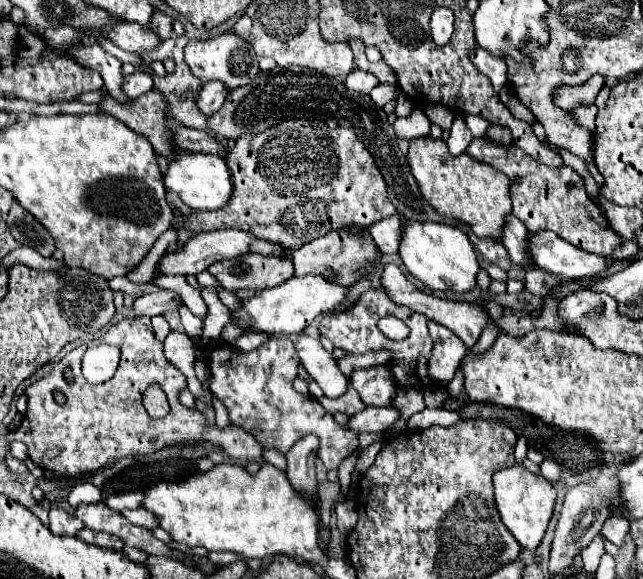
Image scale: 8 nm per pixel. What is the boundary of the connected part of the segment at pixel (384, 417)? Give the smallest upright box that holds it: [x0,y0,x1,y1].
[347,406,399,432]

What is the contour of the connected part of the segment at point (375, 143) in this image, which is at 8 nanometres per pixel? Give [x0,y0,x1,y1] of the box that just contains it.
[209,66,511,272]

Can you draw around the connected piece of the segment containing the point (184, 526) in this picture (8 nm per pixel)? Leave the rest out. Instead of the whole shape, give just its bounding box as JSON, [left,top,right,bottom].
[141,464,325,562]

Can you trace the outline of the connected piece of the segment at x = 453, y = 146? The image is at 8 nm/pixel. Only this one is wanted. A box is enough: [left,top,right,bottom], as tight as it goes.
[447,116,473,156]

